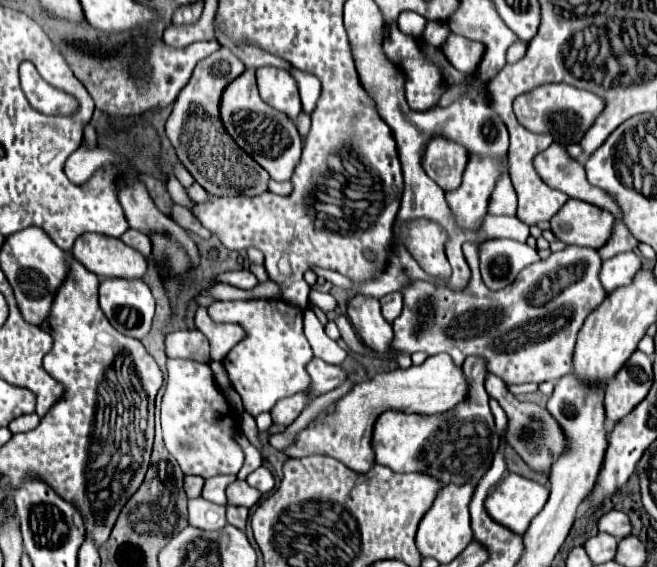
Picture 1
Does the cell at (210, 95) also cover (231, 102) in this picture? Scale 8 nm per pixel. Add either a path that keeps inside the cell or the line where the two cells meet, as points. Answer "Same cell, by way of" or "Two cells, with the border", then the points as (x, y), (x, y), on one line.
Two cells, with the border (245, 68), (245, 71), (224, 89), (219, 102), (219, 112), (221, 122), (224, 124), (224, 129), (228, 132), (228, 135), (248, 154)

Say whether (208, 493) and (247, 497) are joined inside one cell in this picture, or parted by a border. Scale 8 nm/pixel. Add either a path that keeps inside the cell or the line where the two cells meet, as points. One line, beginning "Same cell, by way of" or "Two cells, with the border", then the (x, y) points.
Two cells, with the border (227, 505), (227, 488), (232, 483), (235, 483), (237, 479)

